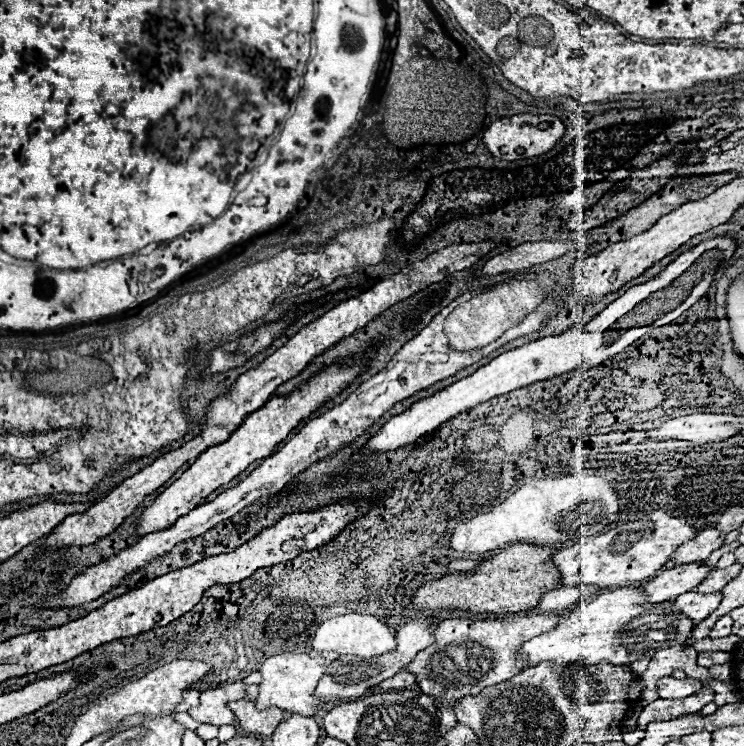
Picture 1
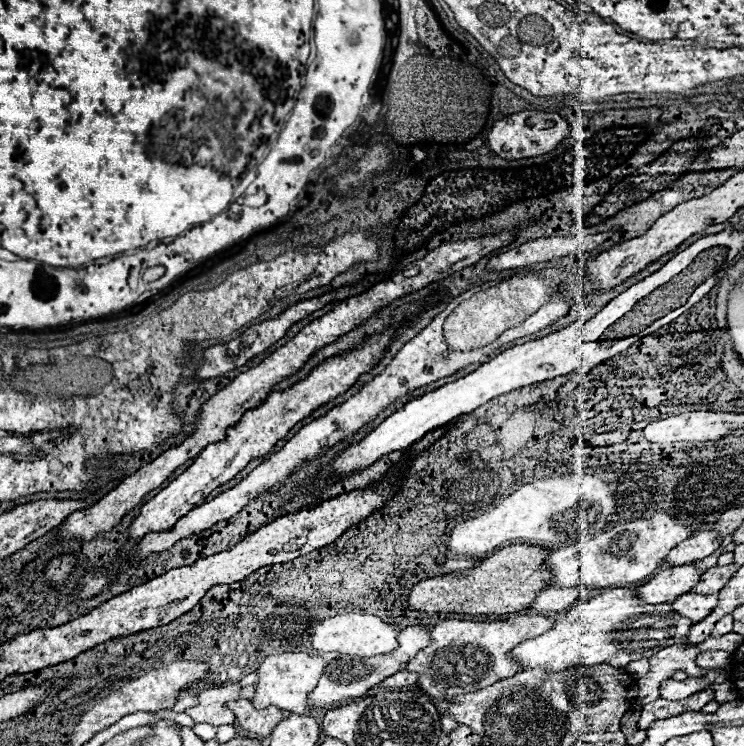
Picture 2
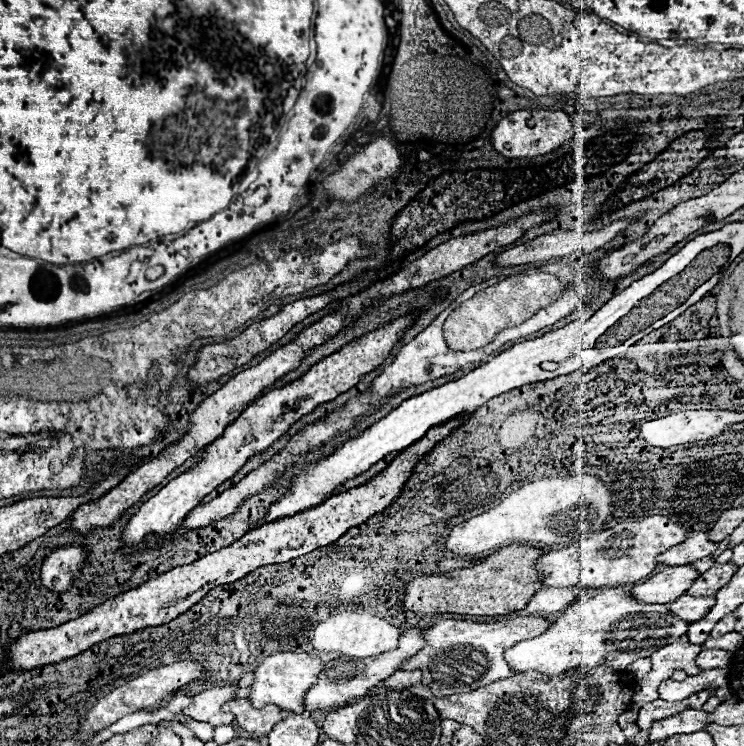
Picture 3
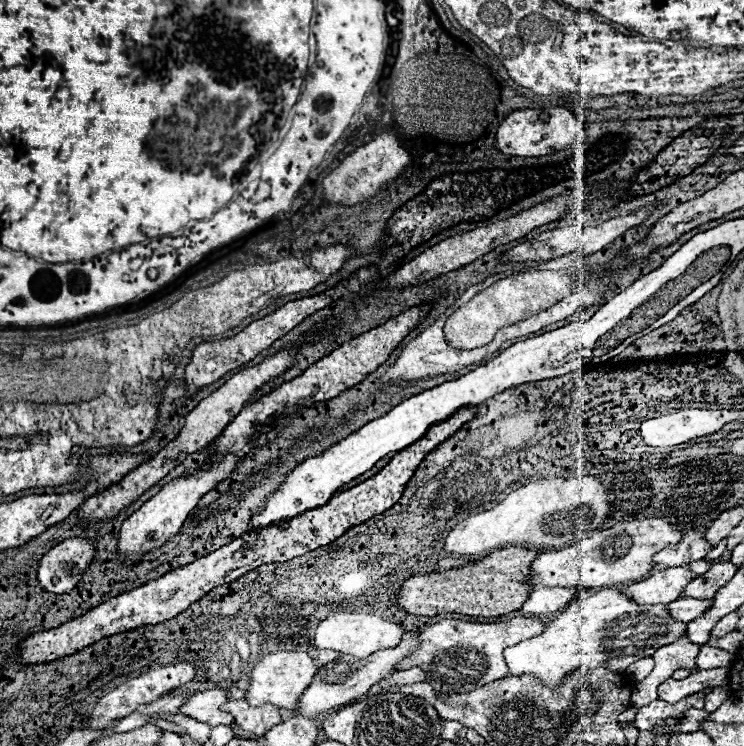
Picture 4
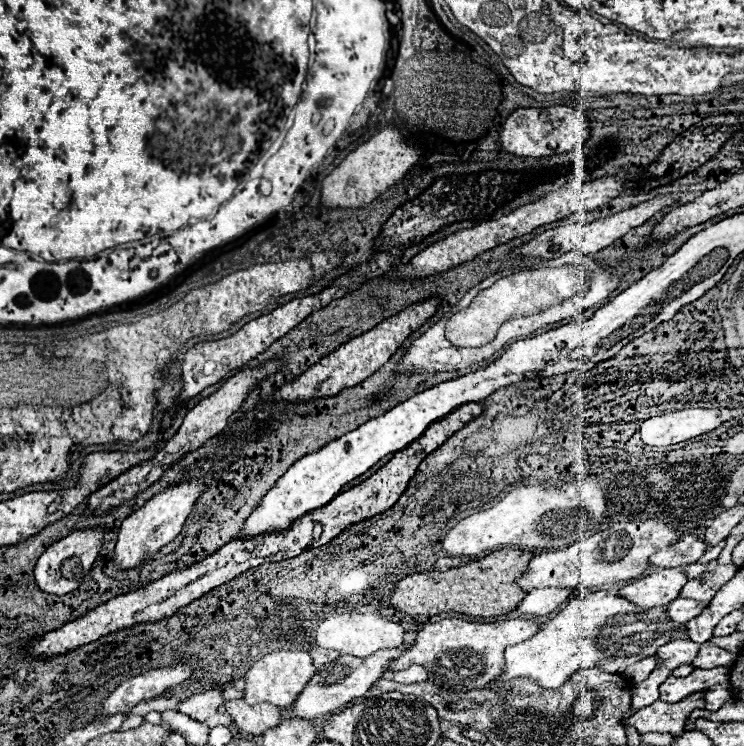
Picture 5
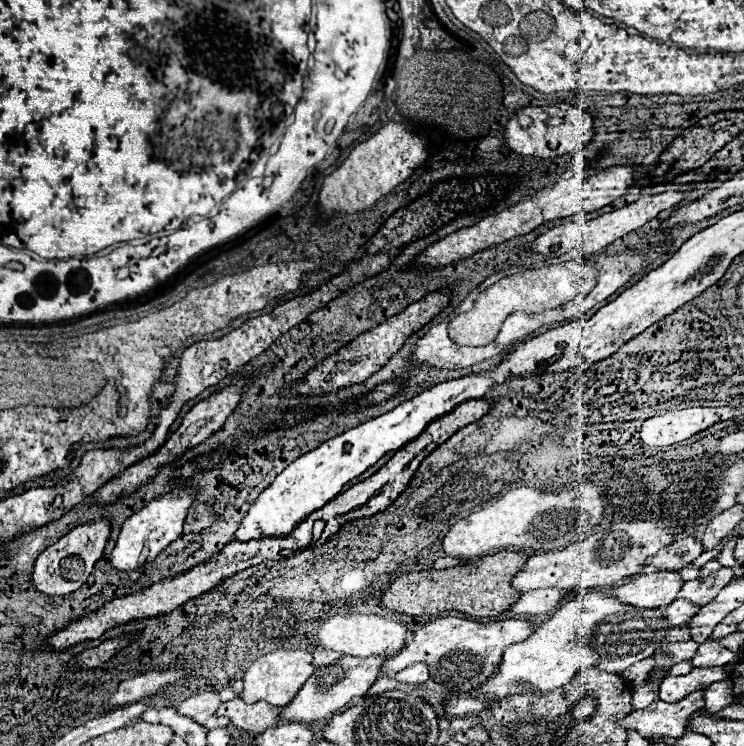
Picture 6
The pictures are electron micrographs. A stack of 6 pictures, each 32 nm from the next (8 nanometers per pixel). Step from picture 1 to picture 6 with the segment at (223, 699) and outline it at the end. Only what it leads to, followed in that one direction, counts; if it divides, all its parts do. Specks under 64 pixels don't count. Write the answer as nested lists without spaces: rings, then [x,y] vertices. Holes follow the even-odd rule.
[[[202,692],[202,694],[196,694],[196,696],[190,696],[188,700],[180,702],[176,706],[176,712],[182,714],[182,716],[188,716],[192,718],[194,722],[202,724],[204,728],[208,730],[214,730],[214,728],[226,728],[230,724],[228,718],[220,718],[220,716],[214,716],[216,710],[220,706],[220,698],[216,692]]]

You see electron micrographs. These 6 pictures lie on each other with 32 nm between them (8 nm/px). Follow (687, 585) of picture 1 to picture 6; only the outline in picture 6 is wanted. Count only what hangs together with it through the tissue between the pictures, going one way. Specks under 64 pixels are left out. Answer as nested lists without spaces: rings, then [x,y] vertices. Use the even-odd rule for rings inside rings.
[[[660,570],[652,574],[634,576],[630,582],[612,588],[608,596],[624,604],[632,604],[636,608],[654,610],[654,608],[664,608],[672,600],[676,600],[676,594],[680,592],[682,584],[684,580],[678,574],[670,570]]]

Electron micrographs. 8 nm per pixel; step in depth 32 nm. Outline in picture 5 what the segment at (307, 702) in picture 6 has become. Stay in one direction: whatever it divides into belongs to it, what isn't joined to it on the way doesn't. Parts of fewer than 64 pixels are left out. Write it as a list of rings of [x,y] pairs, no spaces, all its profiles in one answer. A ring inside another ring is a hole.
[[[404,642],[400,648],[396,650],[382,650],[382,652],[376,652],[368,658],[356,658],[356,656],[340,656],[338,660],[330,662],[330,664],[324,664],[318,668],[318,672],[310,678],[310,682],[304,686],[304,690],[298,694],[296,702],[286,708],[288,712],[288,718],[308,718],[308,720],[318,720],[318,718],[324,718],[328,714],[334,714],[338,712],[340,708],[344,708],[348,702],[352,702],[354,698],[360,698],[360,696],[366,696],[366,692],[372,688],[372,684],[376,684],[384,672],[386,672],[386,666],[398,658],[404,650],[408,648],[408,642]]]

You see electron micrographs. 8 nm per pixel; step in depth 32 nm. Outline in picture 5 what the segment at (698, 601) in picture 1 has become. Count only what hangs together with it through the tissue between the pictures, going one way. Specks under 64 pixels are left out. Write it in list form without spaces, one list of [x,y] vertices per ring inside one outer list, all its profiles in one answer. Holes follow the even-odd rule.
[[[676,598],[676,602],[670,602],[666,608],[666,614],[672,618],[672,622],[680,622],[686,624],[688,620],[692,620],[696,614],[702,612],[706,604],[698,604],[694,600],[688,598]]]

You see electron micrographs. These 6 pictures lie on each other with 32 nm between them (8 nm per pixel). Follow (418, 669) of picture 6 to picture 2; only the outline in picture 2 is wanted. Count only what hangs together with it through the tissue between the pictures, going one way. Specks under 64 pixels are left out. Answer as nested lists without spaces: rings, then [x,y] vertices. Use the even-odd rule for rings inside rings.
[[[402,670],[402,672],[396,672],[394,676],[386,678],[380,686],[384,686],[384,688],[410,688],[410,686],[414,686],[418,682],[418,678],[420,676],[416,672]]]

